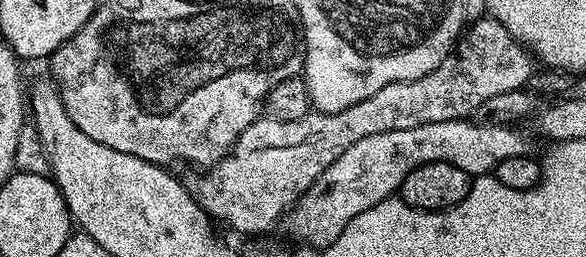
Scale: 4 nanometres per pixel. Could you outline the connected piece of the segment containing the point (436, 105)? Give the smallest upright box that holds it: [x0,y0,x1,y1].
[201,18,536,236]

